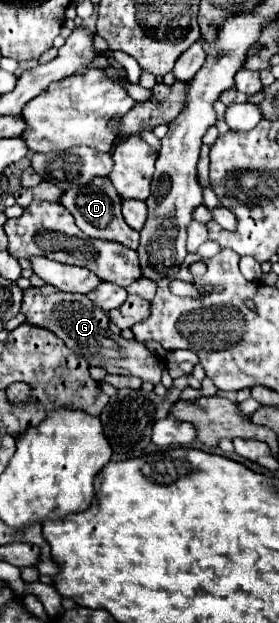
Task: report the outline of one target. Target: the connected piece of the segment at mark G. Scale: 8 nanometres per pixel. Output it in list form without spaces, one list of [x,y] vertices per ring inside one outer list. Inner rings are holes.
[[[44,284],[38,290],[30,288],[24,292],[20,312],[26,316],[24,322],[32,326],[48,328],[50,332],[60,336],[72,352],[86,358],[90,366],[100,366],[108,374],[138,376],[140,380],[148,380],[152,384],[160,382],[164,362],[156,354],[152,354],[144,344],[114,334],[108,326],[110,320],[104,314],[104,310],[96,308],[96,304],[92,304],[86,294],[68,294],[58,290],[56,286]]]

